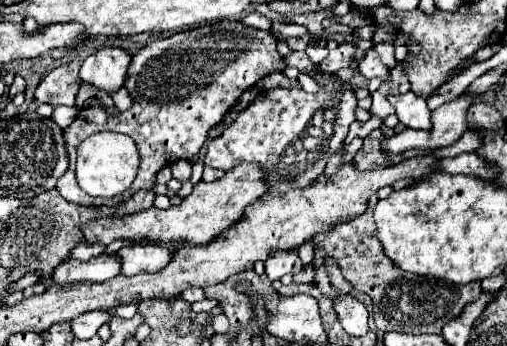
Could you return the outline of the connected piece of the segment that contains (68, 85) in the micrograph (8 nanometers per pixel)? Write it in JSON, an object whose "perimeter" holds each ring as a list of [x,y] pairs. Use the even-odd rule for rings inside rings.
{"perimeter":[[[73,60],[69,64],[61,64],[53,72],[49,72],[41,84],[37,86],[35,98],[39,102],[47,102],[51,106],[75,106],[75,96],[79,90],[79,68],[81,62]]]}

